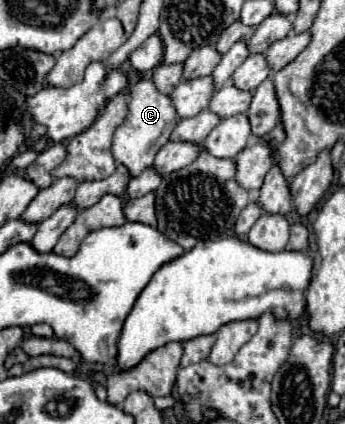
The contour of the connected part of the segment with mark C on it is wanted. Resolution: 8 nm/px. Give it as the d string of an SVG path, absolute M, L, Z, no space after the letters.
M142 77L140 81L136 81L130 87L128 95L130 95L128 117L126 117L126 121L114 133L112 153L114 153L114 159L118 163L126 165L128 171L130 171L130 175L136 177L146 167L150 167L154 163L156 153L170 139L170 133L172 133L172 129L178 123L178 113L176 113L172 101L170 101L170 97L164 95L164 93L160 93L150 77Z

